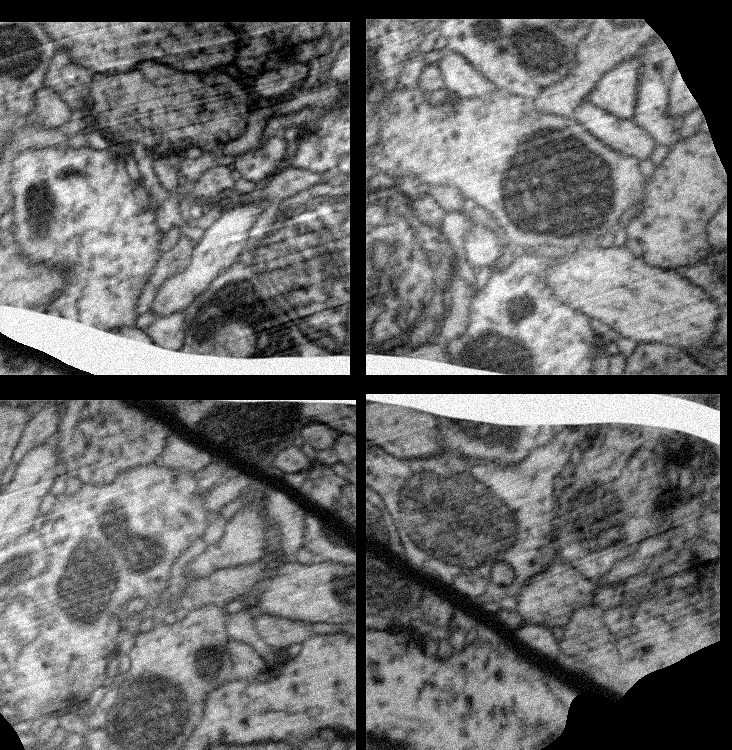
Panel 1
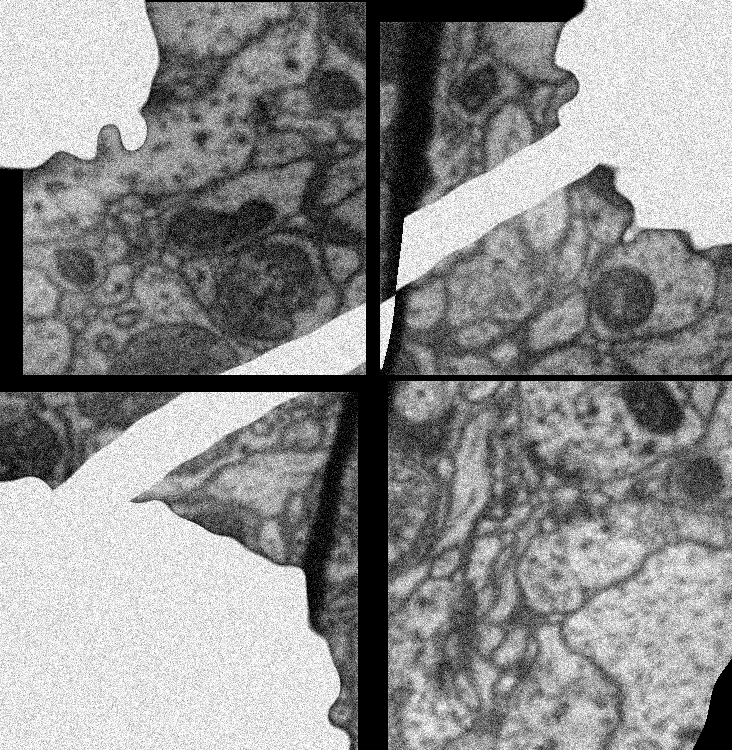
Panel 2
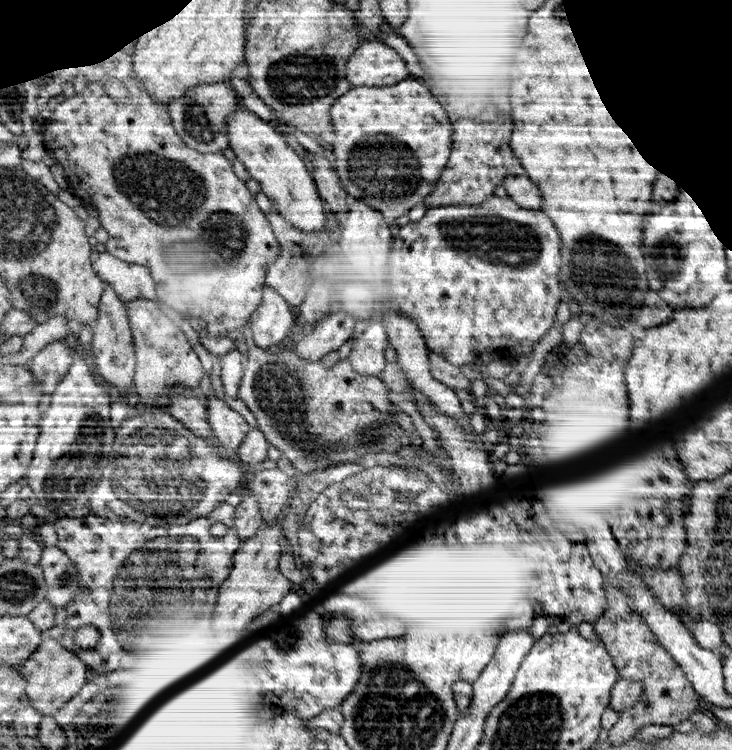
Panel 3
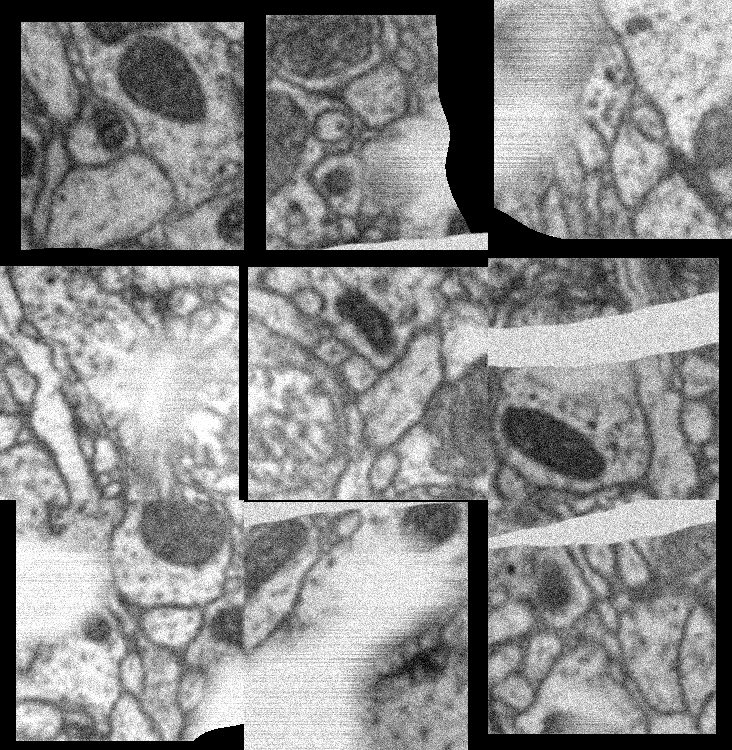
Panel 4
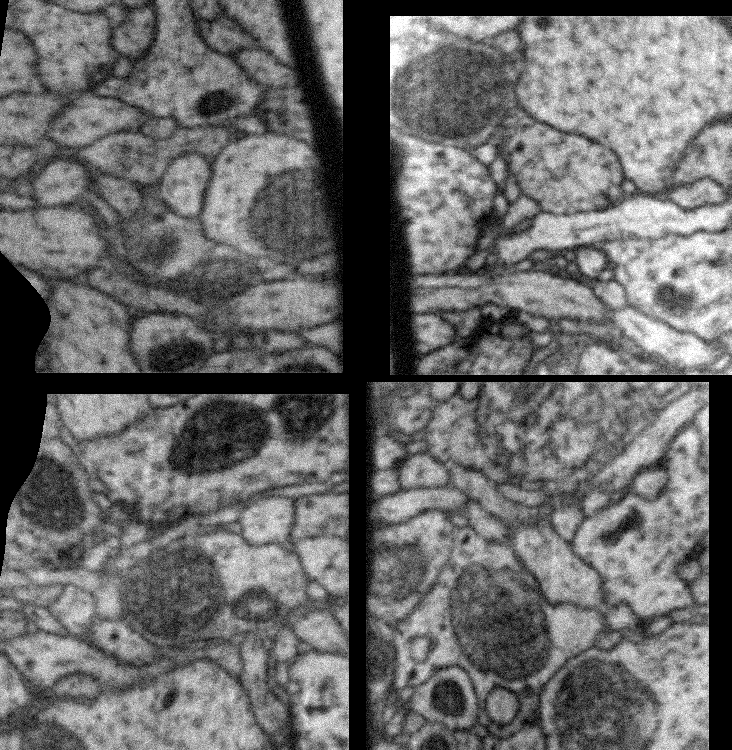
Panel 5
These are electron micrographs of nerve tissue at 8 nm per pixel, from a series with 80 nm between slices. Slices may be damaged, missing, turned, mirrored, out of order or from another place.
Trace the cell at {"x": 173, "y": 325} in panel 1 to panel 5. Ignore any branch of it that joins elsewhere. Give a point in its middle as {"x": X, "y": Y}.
{"x": 422, "y": 332}

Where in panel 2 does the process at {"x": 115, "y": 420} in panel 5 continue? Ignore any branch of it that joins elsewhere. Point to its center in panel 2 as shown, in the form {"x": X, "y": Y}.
{"x": 546, "y": 37}

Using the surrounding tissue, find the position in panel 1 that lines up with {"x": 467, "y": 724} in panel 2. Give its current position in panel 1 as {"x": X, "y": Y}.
{"x": 377, "y": 25}

